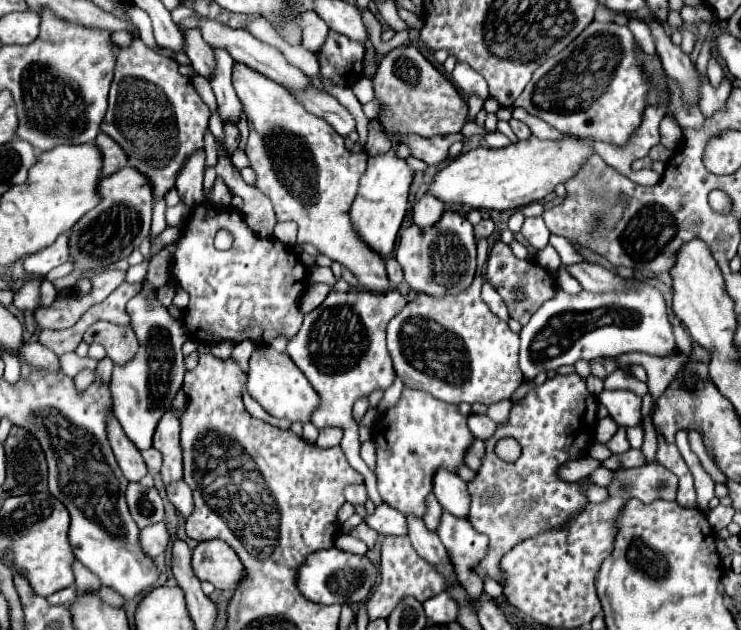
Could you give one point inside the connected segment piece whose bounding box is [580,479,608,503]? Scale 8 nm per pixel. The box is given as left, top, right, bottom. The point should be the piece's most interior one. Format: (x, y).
(594, 493)

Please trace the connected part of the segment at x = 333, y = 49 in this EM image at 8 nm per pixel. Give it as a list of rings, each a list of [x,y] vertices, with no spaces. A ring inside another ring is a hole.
[[[328,31],[316,57],[320,75],[340,87],[352,87],[364,75],[364,45],[350,41],[340,33]]]

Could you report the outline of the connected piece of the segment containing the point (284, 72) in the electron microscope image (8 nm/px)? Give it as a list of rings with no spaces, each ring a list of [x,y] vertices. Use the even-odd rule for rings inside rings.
[[[184,19],[180,25],[186,27],[186,29],[190,29],[190,27],[200,27],[202,37],[206,39],[208,45],[212,45],[212,47],[226,47],[234,61],[244,63],[244,65],[248,65],[250,69],[254,69],[254,71],[258,71],[258,73],[262,73],[262,75],[266,75],[266,77],[270,77],[270,79],[274,79],[274,81],[278,81],[278,83],[282,83],[282,85],[288,85],[288,87],[292,87],[292,89],[304,89],[306,85],[310,85],[308,77],[306,77],[298,67],[290,65],[278,49],[274,49],[274,47],[268,45],[268,43],[258,41],[258,39],[252,37],[246,29],[232,29],[232,27],[222,25],[222,23],[218,23],[218,21],[212,21],[212,19]]]

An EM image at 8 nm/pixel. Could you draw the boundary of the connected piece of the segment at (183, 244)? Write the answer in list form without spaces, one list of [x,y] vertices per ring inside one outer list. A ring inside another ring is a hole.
[[[202,203],[194,209],[172,263],[172,277],[190,295],[184,325],[194,339],[204,343],[242,343],[250,339],[256,345],[268,345],[280,335],[292,339],[304,319],[300,301],[308,287],[306,275],[308,269],[294,249],[282,245],[278,239],[258,237],[238,211],[228,209],[216,213],[210,203],[208,207]],[[222,227],[234,235],[234,245],[226,251],[214,247],[214,235]]]

